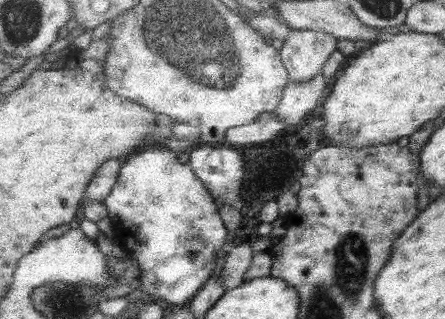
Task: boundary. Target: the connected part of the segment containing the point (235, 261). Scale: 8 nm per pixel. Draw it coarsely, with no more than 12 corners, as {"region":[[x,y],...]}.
{"region":[[253,242],[233,247],[222,271],[228,291],[246,282]]}

